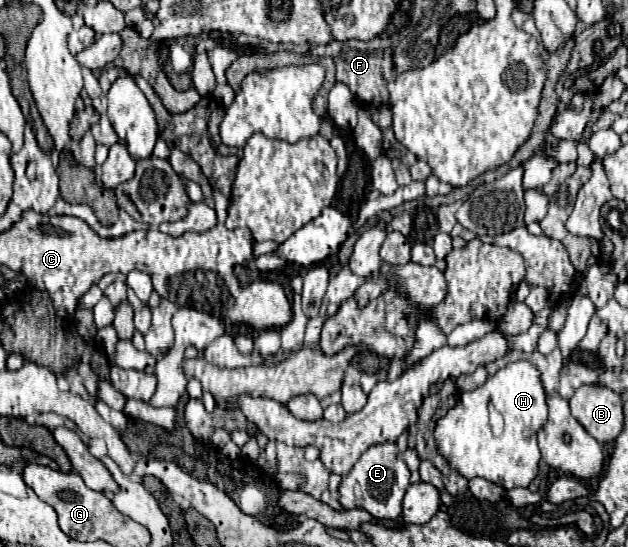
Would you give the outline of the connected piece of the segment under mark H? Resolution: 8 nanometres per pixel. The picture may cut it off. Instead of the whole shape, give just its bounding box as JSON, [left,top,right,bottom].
[434,361,548,489]

